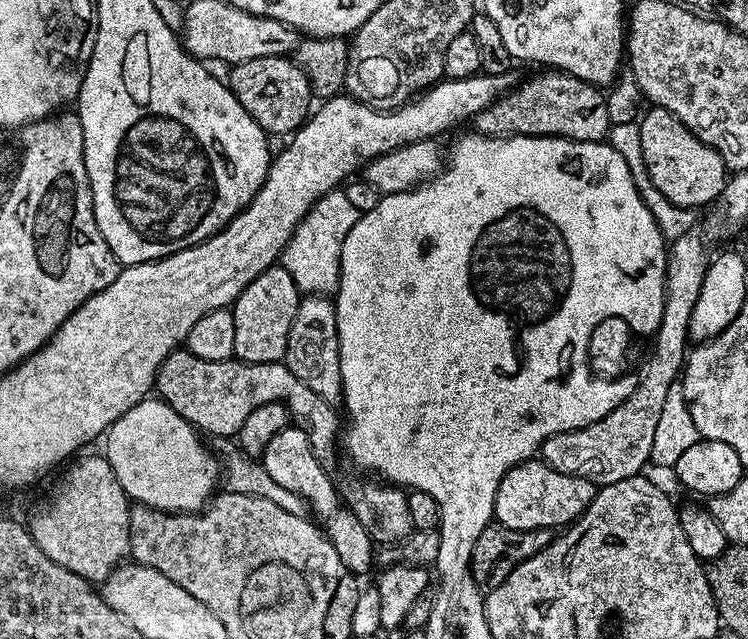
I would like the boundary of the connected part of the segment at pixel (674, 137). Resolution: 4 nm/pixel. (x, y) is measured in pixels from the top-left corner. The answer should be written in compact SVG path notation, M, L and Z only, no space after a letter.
M655 106L647 110L649 112L639 117L638 123L642 134L642 158L646 162L650 182L654 182L654 186L658 186L670 202L683 208L700 210L703 204L719 201L726 183L724 159L713 150L712 145L703 144L689 128L682 126L674 114Z

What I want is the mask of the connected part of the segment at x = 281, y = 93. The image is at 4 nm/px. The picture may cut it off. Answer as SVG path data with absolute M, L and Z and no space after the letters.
M288 56L250 58L250 62L231 65L229 72L232 72L226 76L229 90L265 134L287 137L308 119L314 104L312 87L295 59Z

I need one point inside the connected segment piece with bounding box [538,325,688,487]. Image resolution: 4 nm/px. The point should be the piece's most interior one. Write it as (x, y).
(618, 446)

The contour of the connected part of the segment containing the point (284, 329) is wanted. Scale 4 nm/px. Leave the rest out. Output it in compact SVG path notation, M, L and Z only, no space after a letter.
M273 266L266 269L238 298L230 305L230 311L234 318L234 350L235 359L244 360L247 364L278 364L285 359L284 355L288 352L288 339L292 336L292 328L297 327L296 315L302 303L302 293L290 278L290 274L283 266Z

